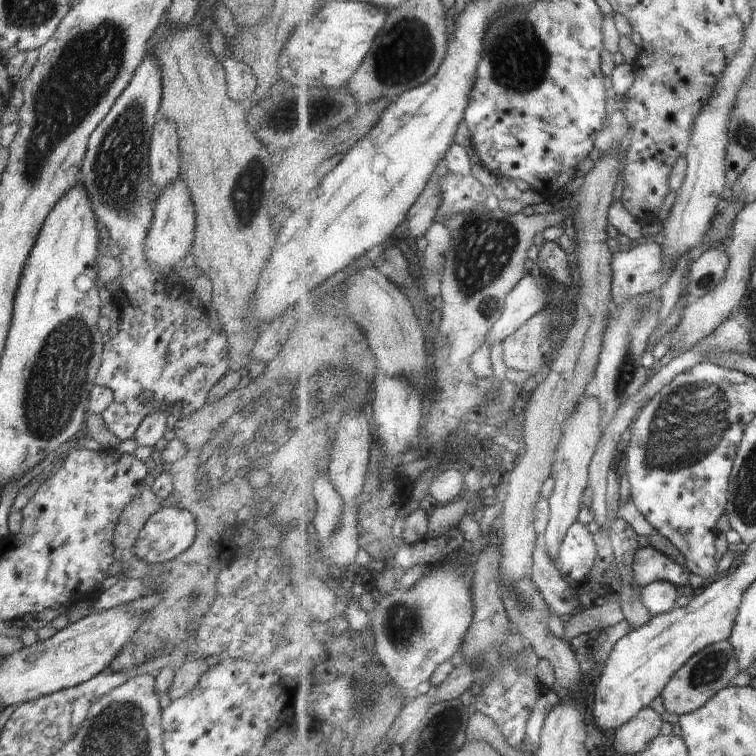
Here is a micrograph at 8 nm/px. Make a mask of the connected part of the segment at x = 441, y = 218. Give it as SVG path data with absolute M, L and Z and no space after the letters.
M446 175L441 182L443 205L439 210L437 222L448 225L457 214L471 211L480 203L485 203L490 195L487 189L474 175Z

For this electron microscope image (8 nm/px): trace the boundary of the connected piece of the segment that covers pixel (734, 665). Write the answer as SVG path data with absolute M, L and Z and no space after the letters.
M730 639L707 646L672 677L663 692L665 708L680 716L696 712L706 706L723 688L730 686L740 672L742 667L739 665L739 656Z

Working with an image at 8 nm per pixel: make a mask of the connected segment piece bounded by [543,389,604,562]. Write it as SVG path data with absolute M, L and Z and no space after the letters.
M592 389L584 396L579 407L567 422L562 442L556 453L553 477L557 483L552 498L549 498L551 502L551 521L547 533L543 537L551 557L556 562L559 560L561 548L568 531L580 518L580 512L585 505L583 499L585 492L590 490L590 464L594 460L594 454L596 454L604 435L603 416L602 403L595 390Z

